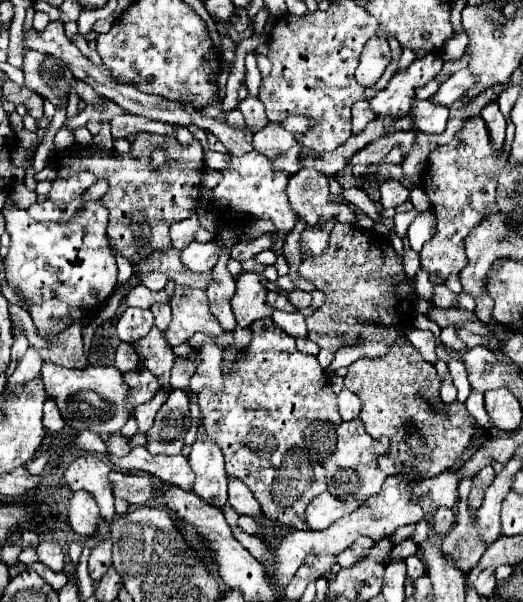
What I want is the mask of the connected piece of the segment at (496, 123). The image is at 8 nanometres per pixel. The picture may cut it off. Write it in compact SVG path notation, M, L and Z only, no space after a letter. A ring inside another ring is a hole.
M497 100L489 102L483 110L481 110L481 116L485 118L487 126L489 126L489 132L491 132L491 138L495 142L497 148L503 148L503 140L505 140L505 118L499 110L499 104Z

